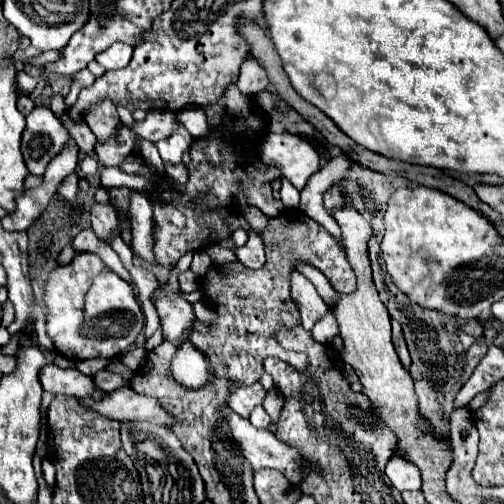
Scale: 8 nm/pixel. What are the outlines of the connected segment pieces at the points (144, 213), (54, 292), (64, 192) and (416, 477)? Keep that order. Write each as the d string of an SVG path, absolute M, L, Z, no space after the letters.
M138 191L132 193L132 203L130 203L130 225L132 225L132 249L148 263L158 265L154 261L154 241L152 241L152 205L150 201L140 195Z
M80 253L72 259L68 265L60 265L54 271L50 271L48 281L44 285L44 303L48 309L48 323L46 331L50 339L54 341L56 349L74 361L82 359L92 359L92 357L114 357L124 353L134 341L136 335L144 327L144 315L140 311L140 303L136 303L134 289L120 279L110 267L94 253Z
M72 173L70 177L66 177L62 181L62 185L58 187L58 193L66 199L66 201L74 201L76 199L76 193L78 193L78 177Z
M394 455L386 465L386 475L394 489L398 491L416 491L420 489L420 471L412 461L404 461L404 457Z

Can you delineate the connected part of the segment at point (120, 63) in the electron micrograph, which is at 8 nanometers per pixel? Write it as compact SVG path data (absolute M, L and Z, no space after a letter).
M114 43L96 55L96 61L104 65L108 71L124 69L130 63L130 59L132 59L132 47L124 43Z

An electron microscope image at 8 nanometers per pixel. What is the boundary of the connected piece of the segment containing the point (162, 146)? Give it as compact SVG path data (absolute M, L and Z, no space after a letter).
M180 123L180 129L176 129L176 133L172 133L172 137L166 137L166 139L158 141L156 147L158 147L158 151L160 151L160 155L166 163L180 163L180 157L190 147L192 139L194 137Z

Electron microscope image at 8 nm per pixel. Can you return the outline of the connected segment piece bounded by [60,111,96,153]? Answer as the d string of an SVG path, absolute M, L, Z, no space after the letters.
M64 111L64 115L62 115L60 119L62 119L64 127L76 127L76 129L72 131L72 139L76 141L76 145L78 145L78 149L80 149L82 153L90 153L90 151L94 149L94 145L96 145L96 137L94 137L94 133L88 129L88 125L86 125L84 121L68 121L68 113L66 113L66 111Z

